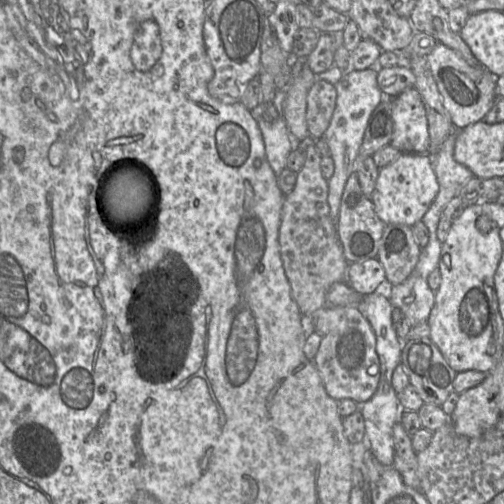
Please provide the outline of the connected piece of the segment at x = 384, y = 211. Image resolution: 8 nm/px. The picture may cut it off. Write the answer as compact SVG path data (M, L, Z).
M401 153L390 164L380 168L372 194L376 215L386 224L412 227L421 221L439 191L439 184L430 160L430 153Z

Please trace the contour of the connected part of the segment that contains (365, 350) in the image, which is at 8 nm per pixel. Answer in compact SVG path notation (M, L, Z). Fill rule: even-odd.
M324 306L311 316L314 331L321 336L321 343L313 359L327 394L336 401L350 398L359 406L376 392L380 381L380 360L376 352L376 336L362 312L355 306Z

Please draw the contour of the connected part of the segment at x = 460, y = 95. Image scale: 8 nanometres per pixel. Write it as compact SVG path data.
M437 43L426 56L432 75L436 81L442 103L456 129L483 120L497 100L496 79L485 67L470 66L457 52Z

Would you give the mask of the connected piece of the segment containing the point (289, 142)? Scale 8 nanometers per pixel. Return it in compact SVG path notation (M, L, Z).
M277 90L273 104L277 110L278 118L269 123L265 120L257 120L262 132L267 160L277 177L287 167L288 155L296 150L300 144L289 131L284 119L283 103L286 98L286 90Z

